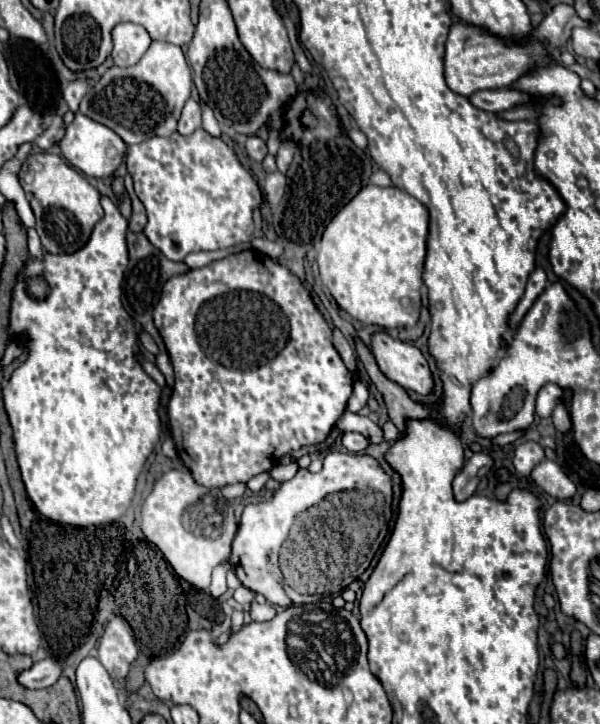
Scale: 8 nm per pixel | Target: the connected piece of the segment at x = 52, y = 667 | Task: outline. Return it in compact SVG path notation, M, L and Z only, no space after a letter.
M46 658L46 660L34 662L30 668L22 670L18 674L18 682L24 688L40 690L40 688L52 686L60 678L60 672L62 672L62 664L58 660L54 660L54 658Z

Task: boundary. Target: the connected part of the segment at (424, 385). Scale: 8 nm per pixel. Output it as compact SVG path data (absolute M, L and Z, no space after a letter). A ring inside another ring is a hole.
M380 330L372 334L370 350L384 376L394 380L402 388L414 390L418 394L428 394L432 390L434 382L428 362L422 352L410 342L402 342Z

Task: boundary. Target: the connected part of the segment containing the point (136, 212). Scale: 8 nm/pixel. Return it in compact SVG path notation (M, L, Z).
M126 176L126 192L132 200L132 218L130 218L130 230L132 232L142 232L144 226L146 226L146 210L142 206L142 202L138 200L138 196L134 194L132 190L132 184L130 184L130 176Z

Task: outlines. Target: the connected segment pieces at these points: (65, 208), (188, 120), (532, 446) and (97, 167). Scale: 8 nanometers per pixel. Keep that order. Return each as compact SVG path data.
M47 151L30 154L22 164L20 184L36 216L36 232L42 240L42 246L52 254L70 254L82 248L94 224L104 216L100 192L56 154Z
M190 98L184 108L182 108L182 116L178 120L178 132L180 134L192 134L196 128L200 128L202 118L200 118L200 106L194 98Z
M522 442L516 450L514 450L514 458L512 464L516 468L516 472L524 478L530 476L530 472L534 470L536 464L540 464L544 460L544 450L536 444L536 442Z
M76 114L74 122L68 124L66 136L60 140L58 146L64 154L64 158L74 168L78 168L86 176L94 176L94 178L110 178L118 170L118 166L124 162L124 154L126 154L126 144L116 132L112 132L110 128L106 128L82 114Z

